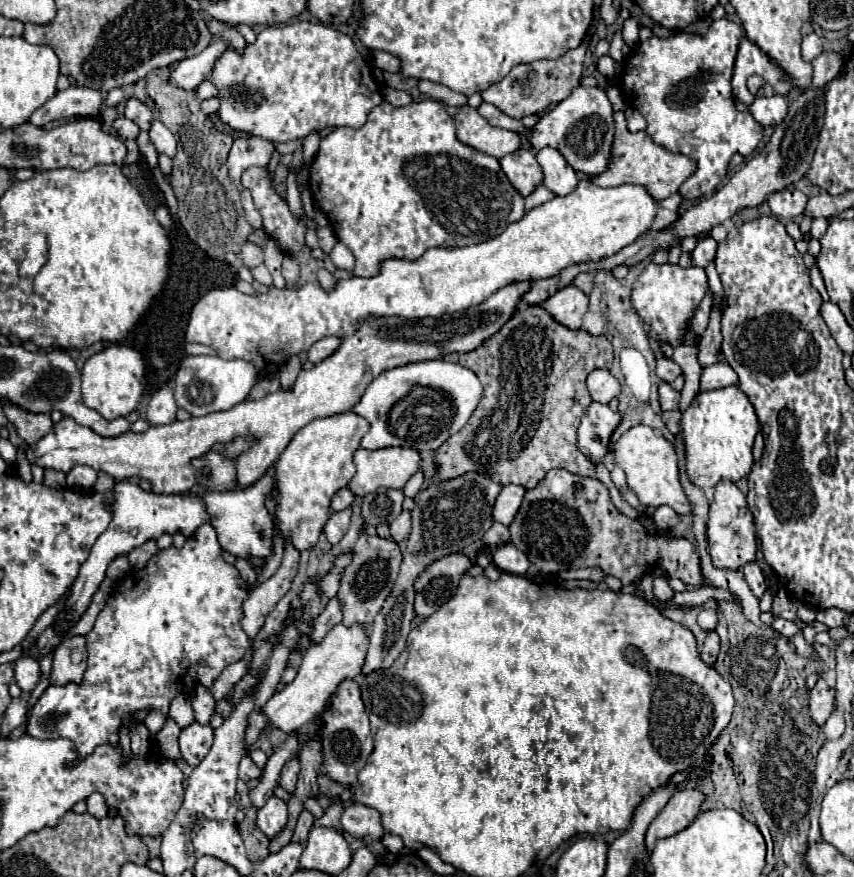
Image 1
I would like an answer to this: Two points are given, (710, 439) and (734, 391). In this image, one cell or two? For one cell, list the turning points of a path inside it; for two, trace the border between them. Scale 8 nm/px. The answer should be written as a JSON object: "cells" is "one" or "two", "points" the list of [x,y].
{"cells":"one","points":[[721,413]]}

